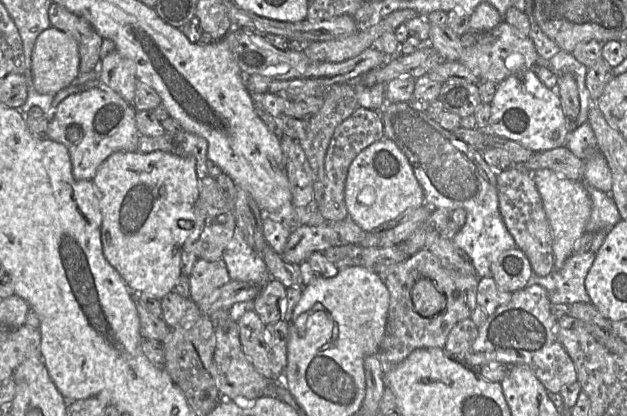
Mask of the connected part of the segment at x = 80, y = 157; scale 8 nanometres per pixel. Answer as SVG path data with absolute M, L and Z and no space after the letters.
M91 88L67 96L50 119L47 138L63 144L69 152L76 180L92 181L99 166L113 153L135 152L140 133L136 127L137 111L111 89Z

